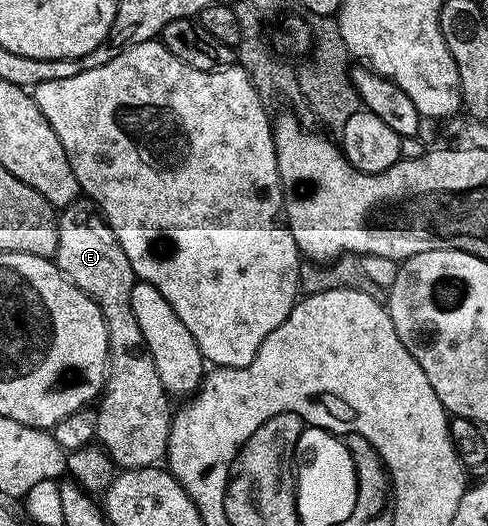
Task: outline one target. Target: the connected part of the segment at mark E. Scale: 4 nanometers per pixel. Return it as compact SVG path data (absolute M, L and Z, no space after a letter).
M76 200L71 205L62 207L58 221L59 235L53 261L82 294L95 301L107 329L107 374L103 383L103 393L97 399L95 438L114 459L116 467L137 470L141 466L162 463L168 432L171 430L173 406L167 403L168 392L161 384L161 376L157 376L151 353L143 344L141 328L137 328L137 316L133 316L131 293L137 279L129 264L129 256L125 256L121 244L117 244L117 236L113 236L113 228L107 226L102 213L86 201Z

